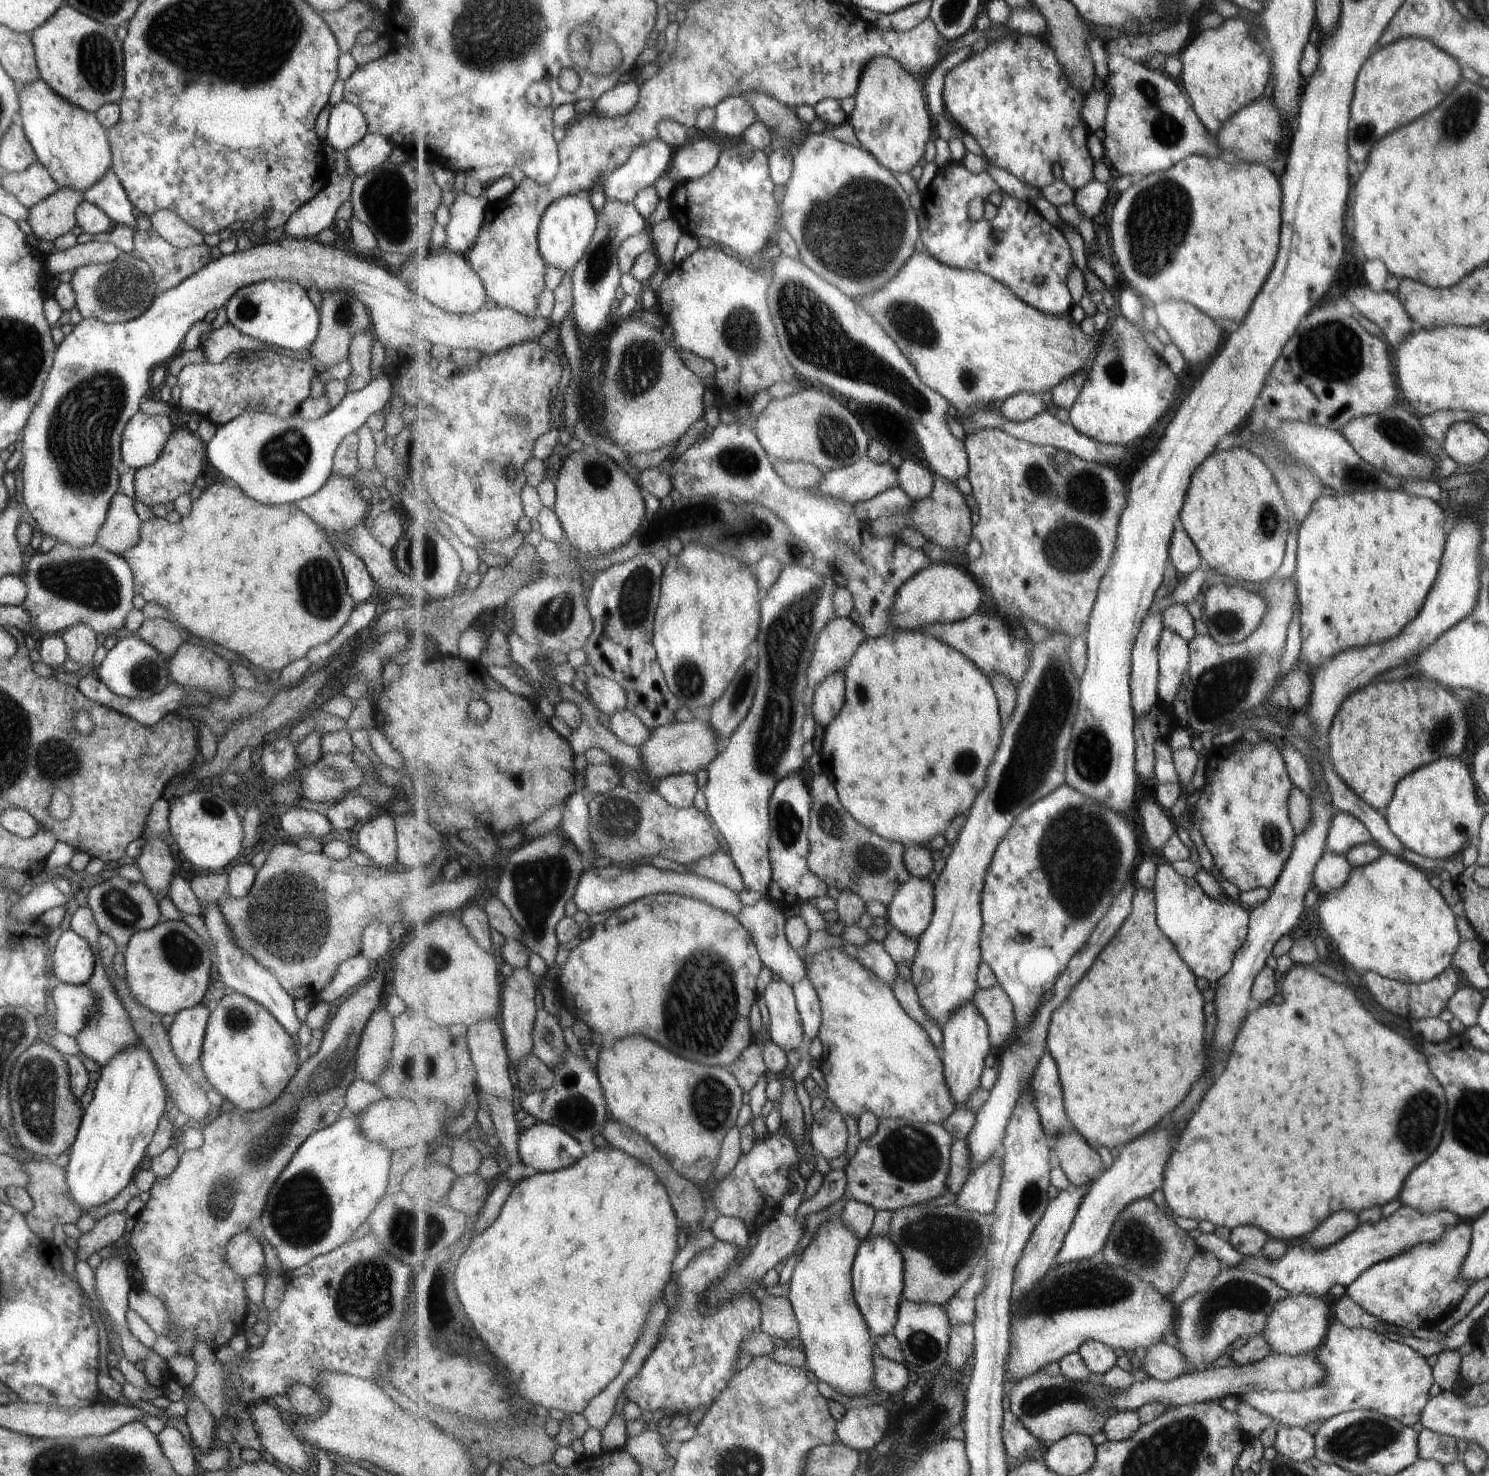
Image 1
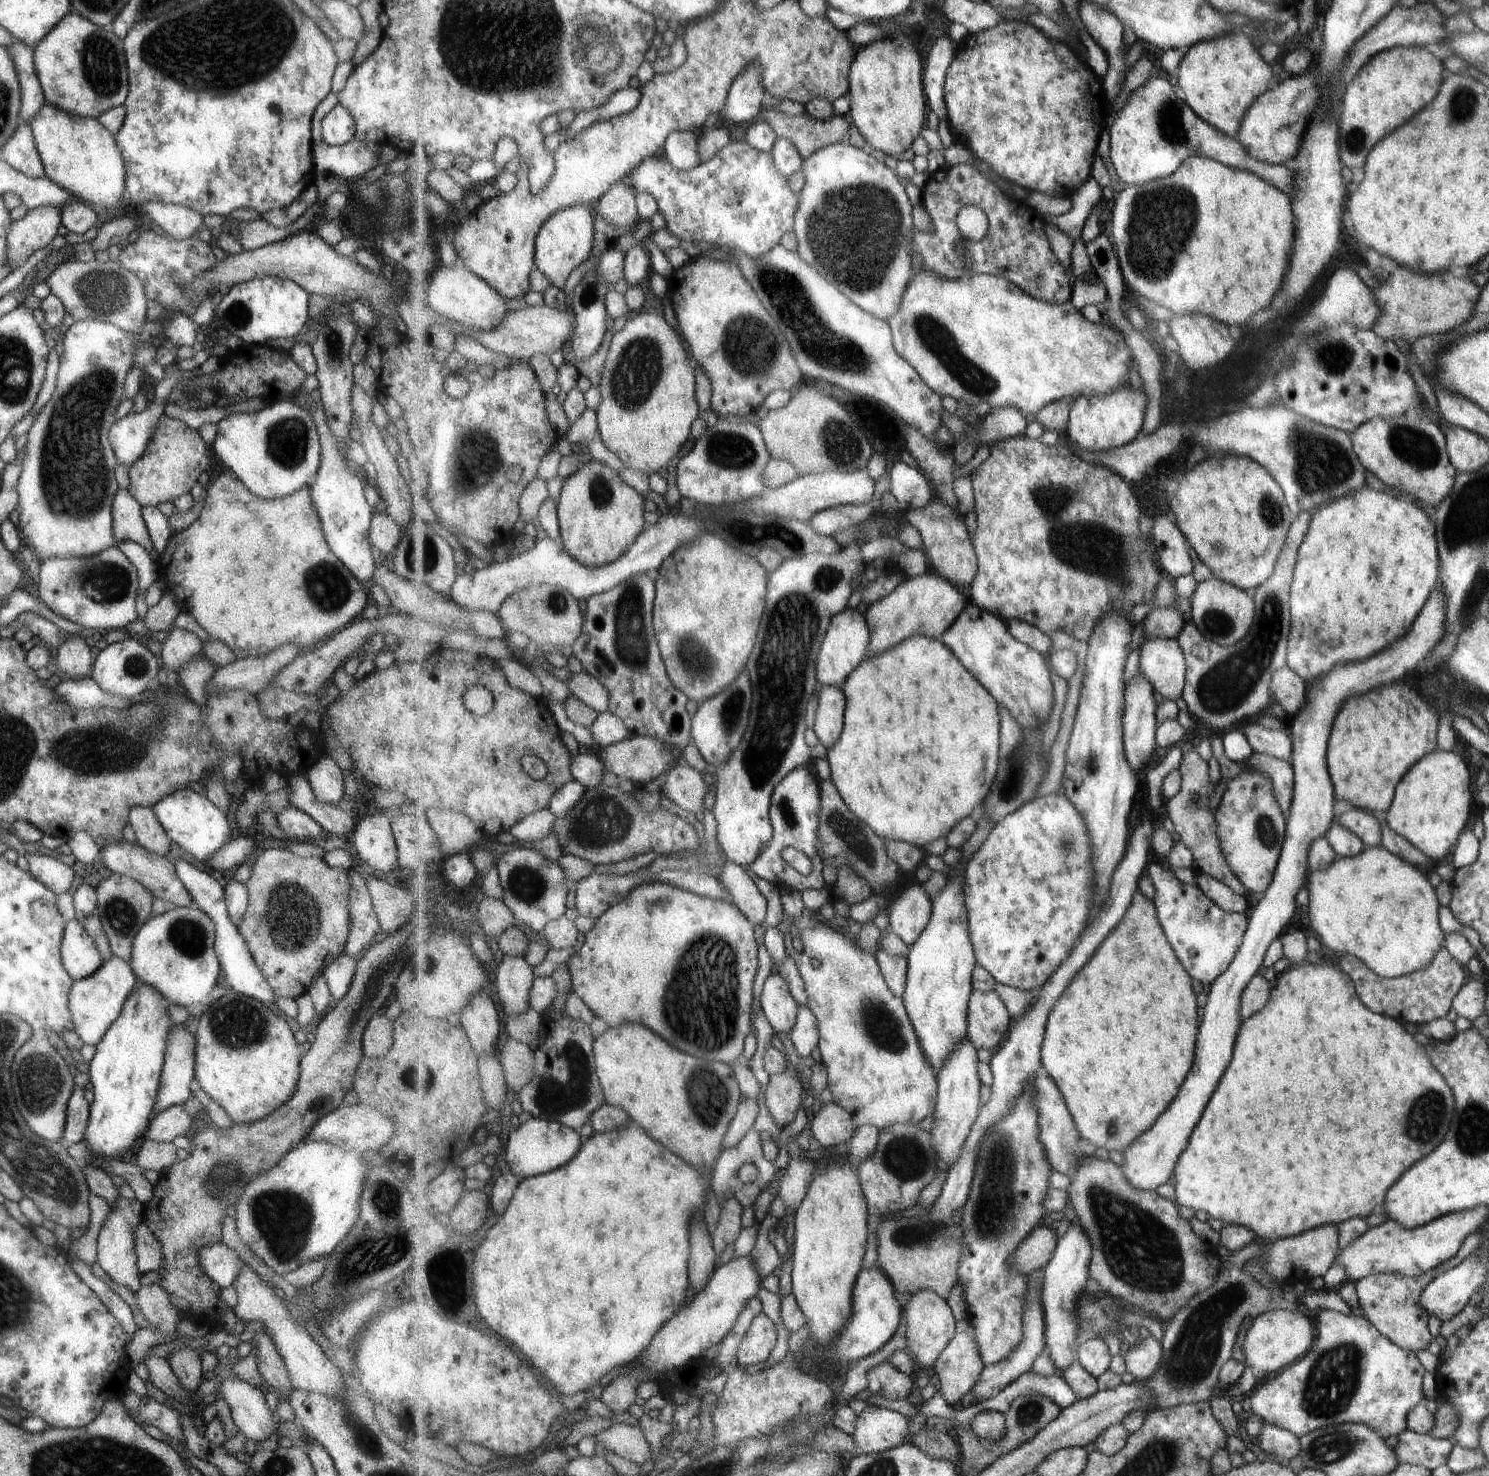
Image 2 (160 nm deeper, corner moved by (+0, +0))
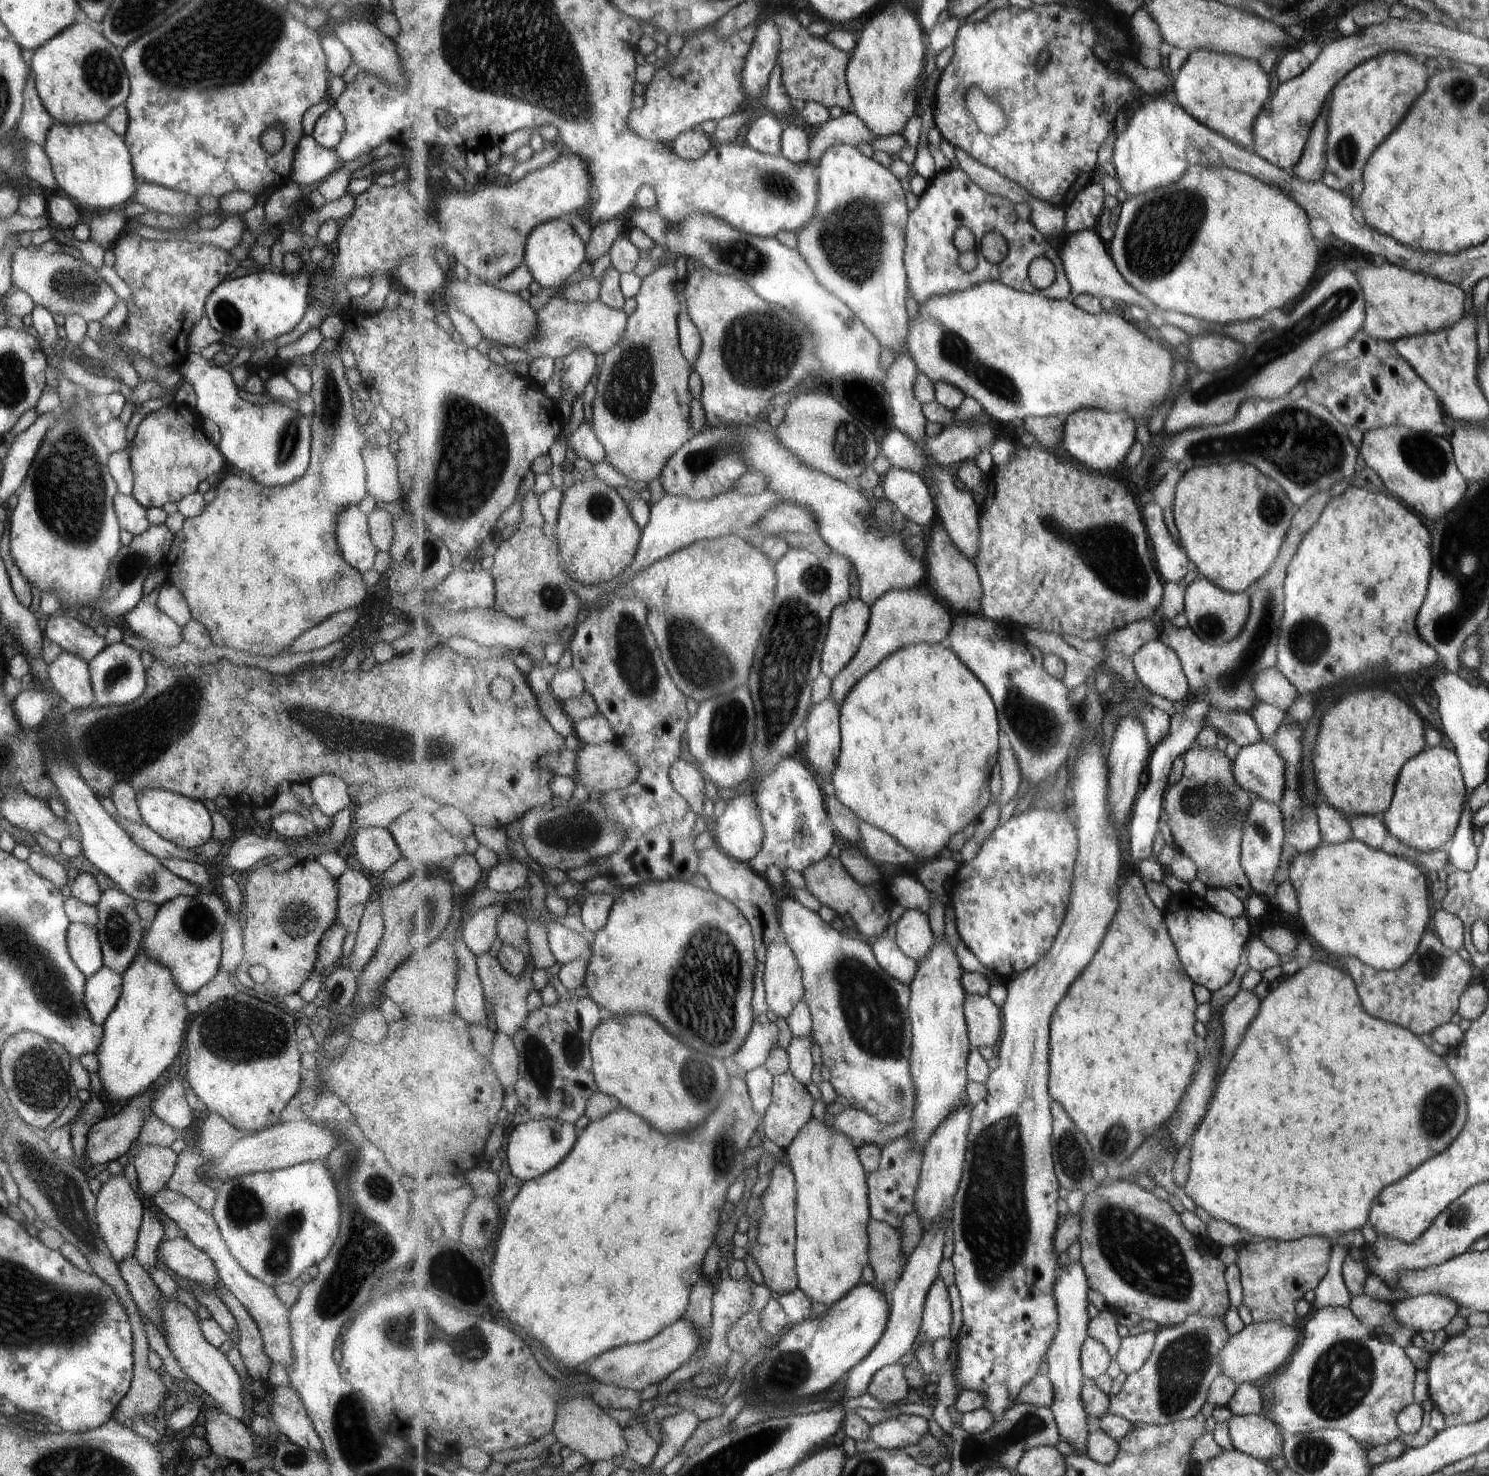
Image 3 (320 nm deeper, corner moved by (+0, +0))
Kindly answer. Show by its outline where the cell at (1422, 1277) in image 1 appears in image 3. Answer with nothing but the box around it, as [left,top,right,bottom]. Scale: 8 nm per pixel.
[1348,1294,1414,1348]

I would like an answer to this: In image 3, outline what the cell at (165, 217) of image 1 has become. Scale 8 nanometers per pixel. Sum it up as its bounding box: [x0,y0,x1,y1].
[135,182,199,215]

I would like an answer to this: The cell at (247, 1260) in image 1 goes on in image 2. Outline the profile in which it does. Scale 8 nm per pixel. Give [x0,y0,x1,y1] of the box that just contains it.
[197,1242,245,1289]

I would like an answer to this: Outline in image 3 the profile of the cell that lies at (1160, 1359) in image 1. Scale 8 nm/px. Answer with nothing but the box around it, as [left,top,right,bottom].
[1115,1331,1157,1375]

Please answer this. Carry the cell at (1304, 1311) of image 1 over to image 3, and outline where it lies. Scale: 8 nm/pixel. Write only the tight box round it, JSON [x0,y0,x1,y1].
[1215,1322,1296,1385]

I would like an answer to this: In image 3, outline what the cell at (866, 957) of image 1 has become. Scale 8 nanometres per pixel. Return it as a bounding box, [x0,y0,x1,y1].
[802,855,889,941]

